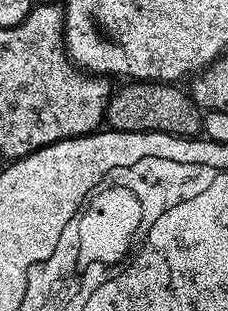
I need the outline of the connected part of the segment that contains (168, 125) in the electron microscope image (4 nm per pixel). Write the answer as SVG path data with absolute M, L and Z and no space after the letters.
M131 82L127 88L113 92L106 110L106 121L117 132L161 132L172 134L175 137L199 136L203 132L203 112L197 102L186 92L178 89L179 86L165 82Z

